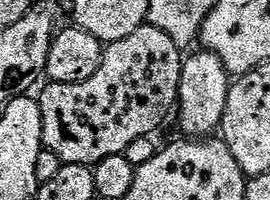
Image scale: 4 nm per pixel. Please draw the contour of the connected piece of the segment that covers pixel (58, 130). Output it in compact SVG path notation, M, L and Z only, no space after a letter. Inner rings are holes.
M145 23L142 27L138 27L138 31L134 31L134 35L126 35L126 39L111 42L104 50L104 58L98 67L98 71L94 71L94 75L90 75L90 79L86 79L86 83L58 83L53 81L45 84L44 94L39 94L38 97L42 111L43 148L54 151L54 155L58 155L61 163L66 165L91 165L94 167L99 161L110 155L123 154L126 147L130 147L130 143L134 143L134 139L152 137L155 134L155 129L167 119L168 112L171 109L173 112L177 108L180 99L180 80L182 79L183 66L184 57L182 56L181 46L176 45L174 39L170 39L170 35L166 35L166 31L158 31L158 27L153 25Z

